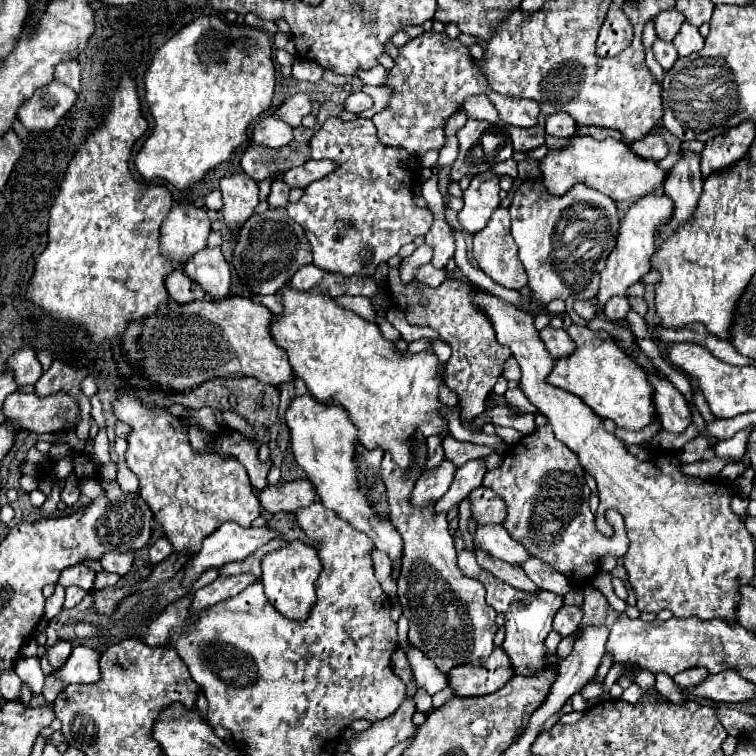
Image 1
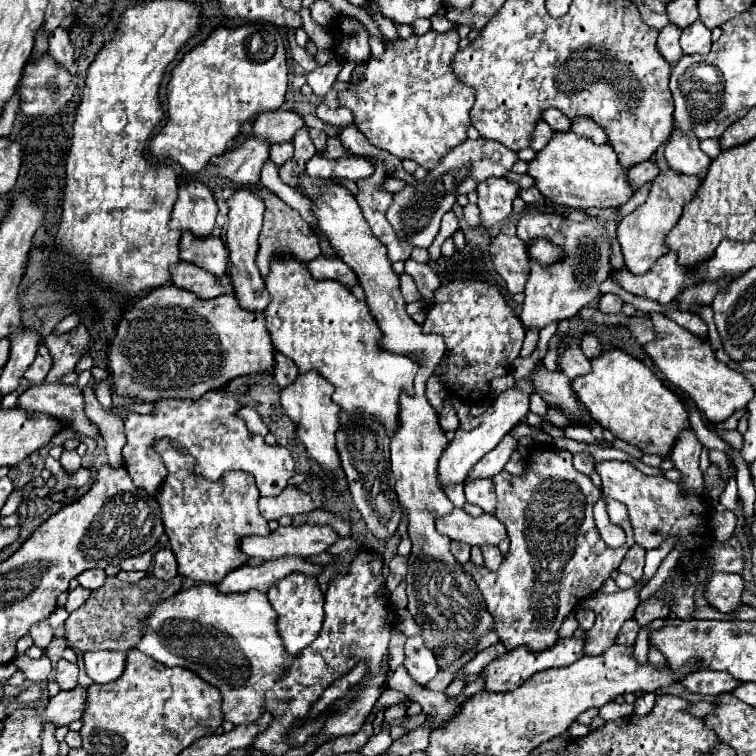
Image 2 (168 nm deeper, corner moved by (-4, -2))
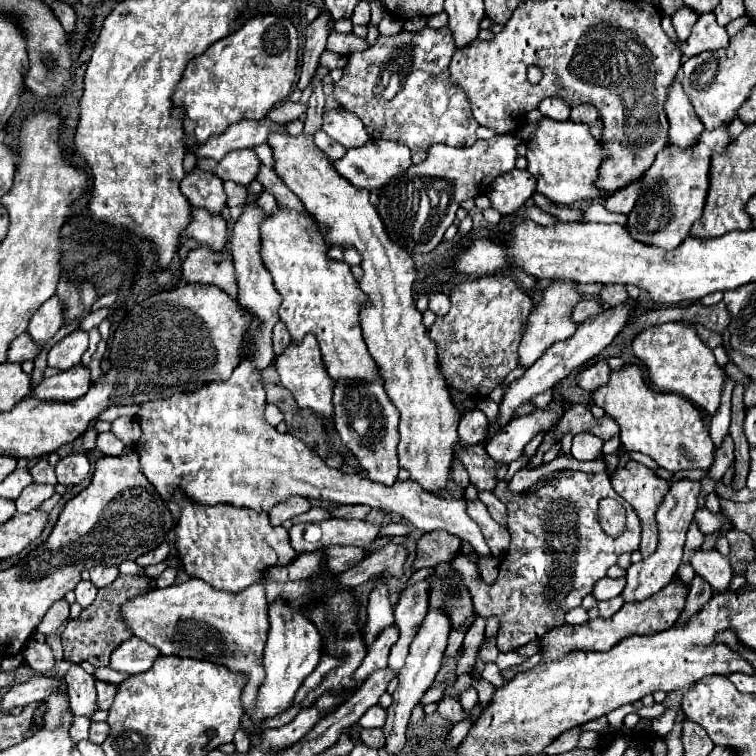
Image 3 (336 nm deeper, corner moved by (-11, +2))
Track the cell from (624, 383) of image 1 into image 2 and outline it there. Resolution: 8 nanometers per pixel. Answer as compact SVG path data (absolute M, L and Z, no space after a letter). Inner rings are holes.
M608 350L594 358L592 372L576 378L572 388L576 398L586 406L598 424L644 454L656 454L662 460L668 458L680 432L690 428L684 402L670 388L666 388L648 366L622 350Z

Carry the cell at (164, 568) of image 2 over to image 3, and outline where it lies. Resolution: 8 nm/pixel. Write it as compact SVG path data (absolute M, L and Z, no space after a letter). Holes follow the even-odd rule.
M169 566L165 572L161 572L161 576L155 580L155 584L159 586L159 588L165 588L165 586L171 586L173 582L175 582L175 576L179 574L179 570L177 568L173 568L173 566Z

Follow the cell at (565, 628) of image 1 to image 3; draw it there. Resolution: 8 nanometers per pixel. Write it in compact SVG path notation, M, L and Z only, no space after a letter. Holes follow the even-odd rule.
M617 596L613 600L605 600L605 602L599 602L597 608L599 608L599 616L601 618L611 618L611 614L615 614L615 610L619 610L623 606L623 598Z

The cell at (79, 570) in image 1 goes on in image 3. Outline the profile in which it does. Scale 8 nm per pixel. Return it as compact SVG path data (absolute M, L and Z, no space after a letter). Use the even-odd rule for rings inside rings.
M95 566L95 568L89 570L89 574L91 574L91 582L97 588L103 588L117 578L119 570L117 570L117 566Z

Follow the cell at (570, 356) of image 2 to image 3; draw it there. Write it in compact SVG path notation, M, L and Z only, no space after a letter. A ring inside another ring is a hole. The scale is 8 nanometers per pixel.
M599 360L593 366L589 366L589 368L585 368L585 370L581 370L577 374L577 384L583 390L593 392L595 388L599 388L601 384L605 384L609 380L609 372L611 372L611 368L607 366L607 362L605 360Z

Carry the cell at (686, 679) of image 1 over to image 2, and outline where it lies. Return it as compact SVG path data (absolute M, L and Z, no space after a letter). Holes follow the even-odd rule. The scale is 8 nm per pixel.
M714 670L694 672L686 680L682 680L682 684L690 692L696 692L696 694L702 694L702 696L718 696L722 692L732 692L734 688L740 686L740 682L736 678L732 678L730 674L714 672Z

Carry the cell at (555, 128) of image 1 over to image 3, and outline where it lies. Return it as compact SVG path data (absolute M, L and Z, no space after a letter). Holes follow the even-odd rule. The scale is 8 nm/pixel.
M555 96L545 98L539 104L539 110L543 112L543 116L553 118L553 120L569 120L569 112L571 112L571 108L561 98L555 98Z

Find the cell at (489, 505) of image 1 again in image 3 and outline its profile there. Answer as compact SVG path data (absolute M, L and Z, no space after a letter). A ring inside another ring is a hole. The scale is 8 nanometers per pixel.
M455 446L455 456L463 462L469 472L471 484L479 492L491 492L499 478L505 478L507 466L493 462L483 446Z

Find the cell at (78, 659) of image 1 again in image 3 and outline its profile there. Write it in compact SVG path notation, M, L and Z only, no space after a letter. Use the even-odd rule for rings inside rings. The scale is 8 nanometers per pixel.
M129 638L123 644L119 644L113 654L109 666L123 674L139 674L153 666L155 658L159 656L159 650L143 642L141 638Z

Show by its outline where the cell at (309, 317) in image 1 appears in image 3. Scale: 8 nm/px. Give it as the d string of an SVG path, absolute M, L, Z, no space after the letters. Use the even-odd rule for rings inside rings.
M261 192L259 206L265 212L261 224L261 258L273 276L277 292L283 296L279 318L287 326L291 340L301 342L305 334L313 334L319 342L325 368L335 382L377 380L379 368L367 352L359 322L359 312L367 304L367 298L359 290L349 264L327 258L323 234L309 214L277 208L269 192Z

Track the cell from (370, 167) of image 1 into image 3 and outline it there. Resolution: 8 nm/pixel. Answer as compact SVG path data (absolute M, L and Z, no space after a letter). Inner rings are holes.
M267 144L255 146L255 154L257 154L257 158L259 158L265 166L273 168L273 154L271 154L271 146L267 146Z

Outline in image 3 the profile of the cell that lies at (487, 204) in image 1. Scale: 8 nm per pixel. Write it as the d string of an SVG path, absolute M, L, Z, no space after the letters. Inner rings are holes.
M511 170L495 178L495 182L489 188L489 200L491 208L495 208L499 214L509 216L515 214L525 200L531 198L535 192L535 178L527 170Z

